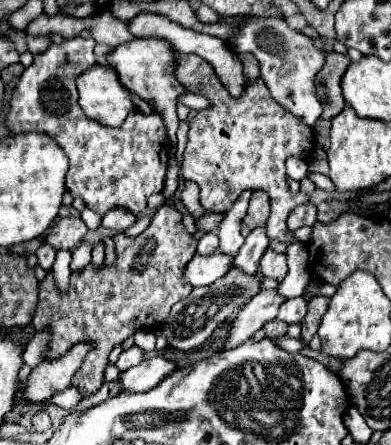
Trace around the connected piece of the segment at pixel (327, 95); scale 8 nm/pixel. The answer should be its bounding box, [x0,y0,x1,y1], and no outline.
[316,51,350,119]

